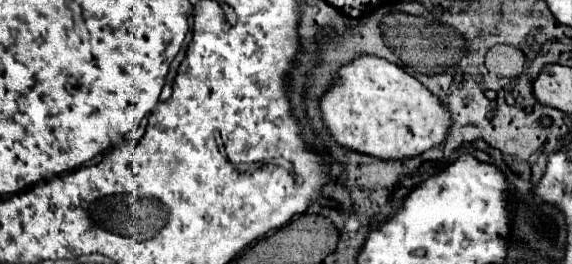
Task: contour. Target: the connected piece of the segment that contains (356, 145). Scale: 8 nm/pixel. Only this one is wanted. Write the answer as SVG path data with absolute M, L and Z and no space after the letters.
M358 55L350 63L340 65L330 89L320 97L320 113L328 133L338 145L380 159L402 159L420 155L422 151L438 145L446 137L450 127L450 113L418 79L408 75L402 67L374 55Z

